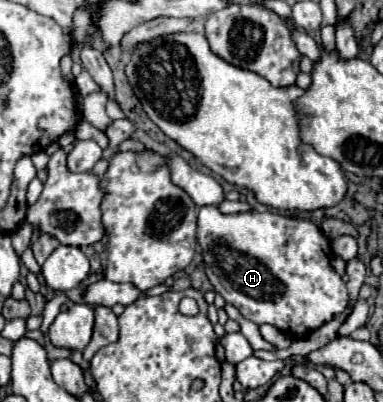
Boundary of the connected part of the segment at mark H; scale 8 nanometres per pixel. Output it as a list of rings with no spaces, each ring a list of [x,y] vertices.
[[[207,205],[199,209],[197,241],[213,289],[257,325],[269,323],[293,339],[305,339],[349,305],[347,287],[329,265],[329,241],[311,221],[269,211],[223,215]]]

